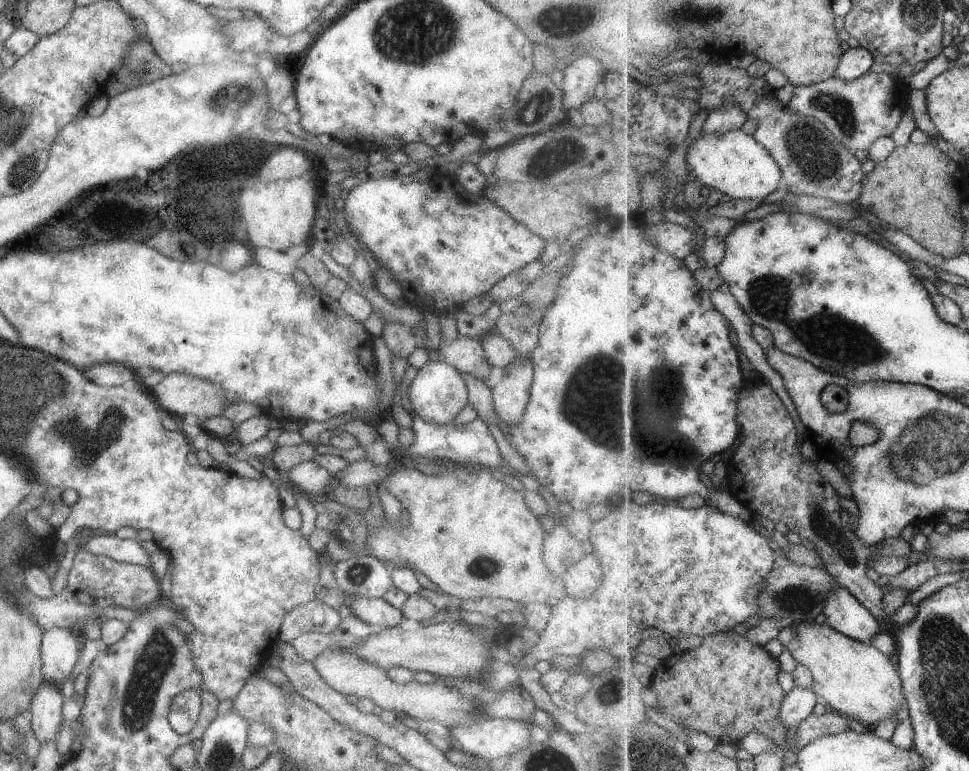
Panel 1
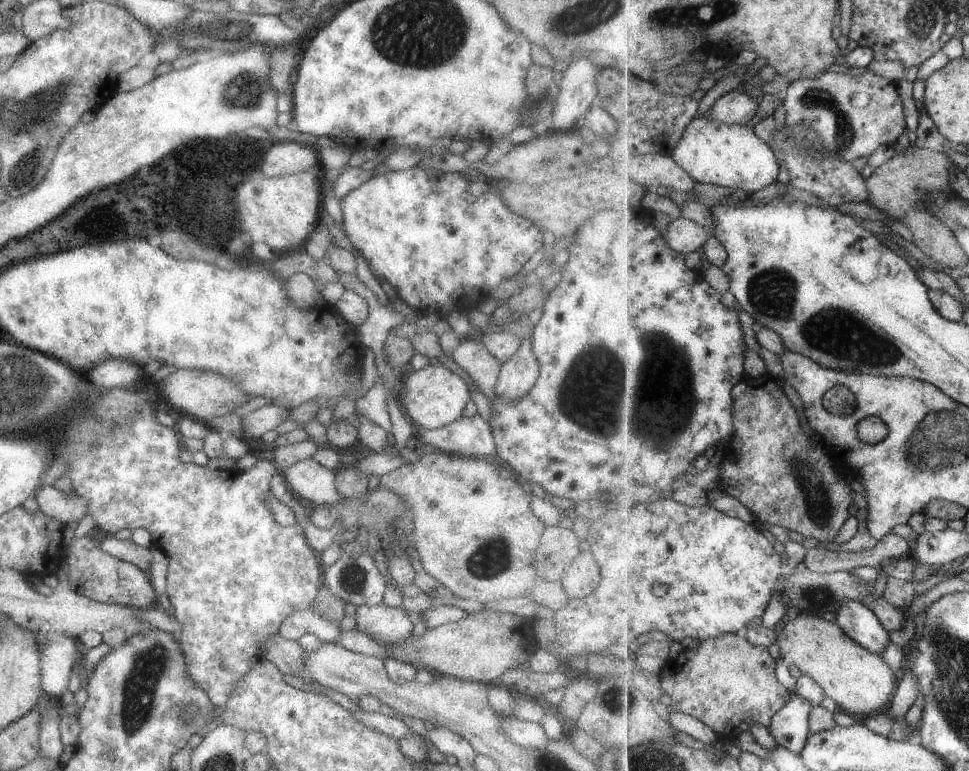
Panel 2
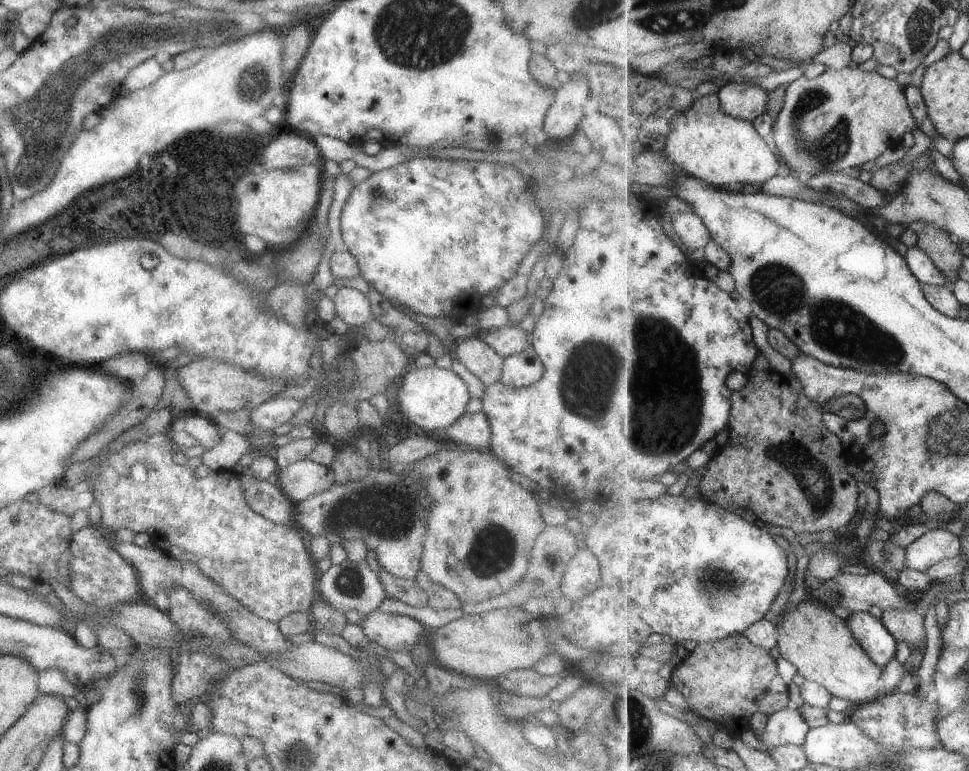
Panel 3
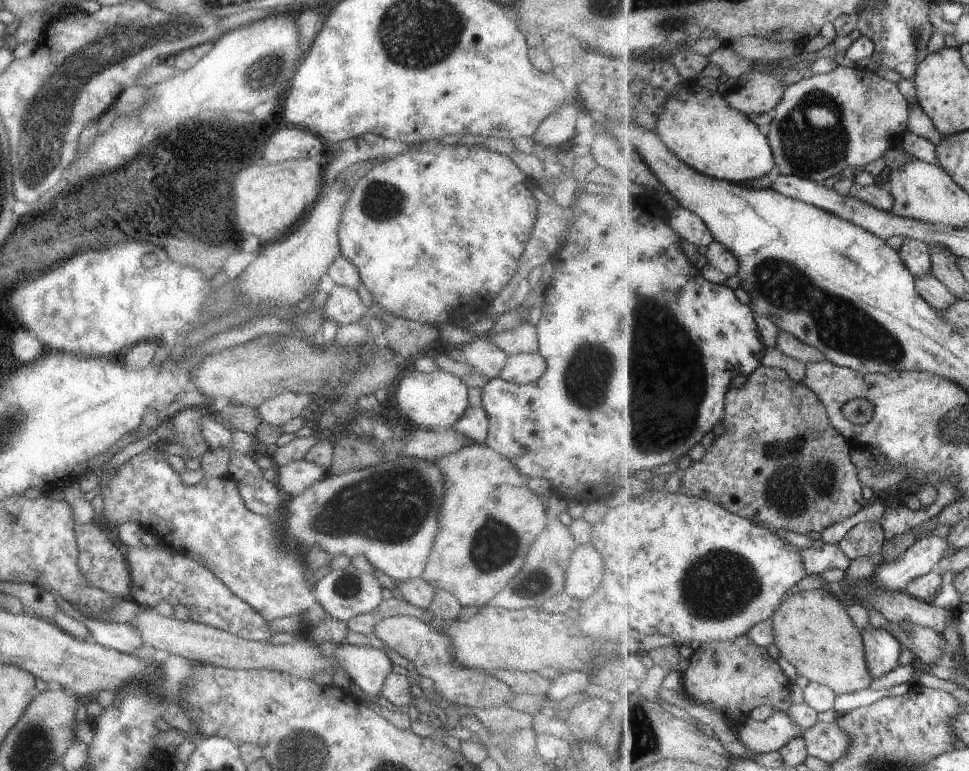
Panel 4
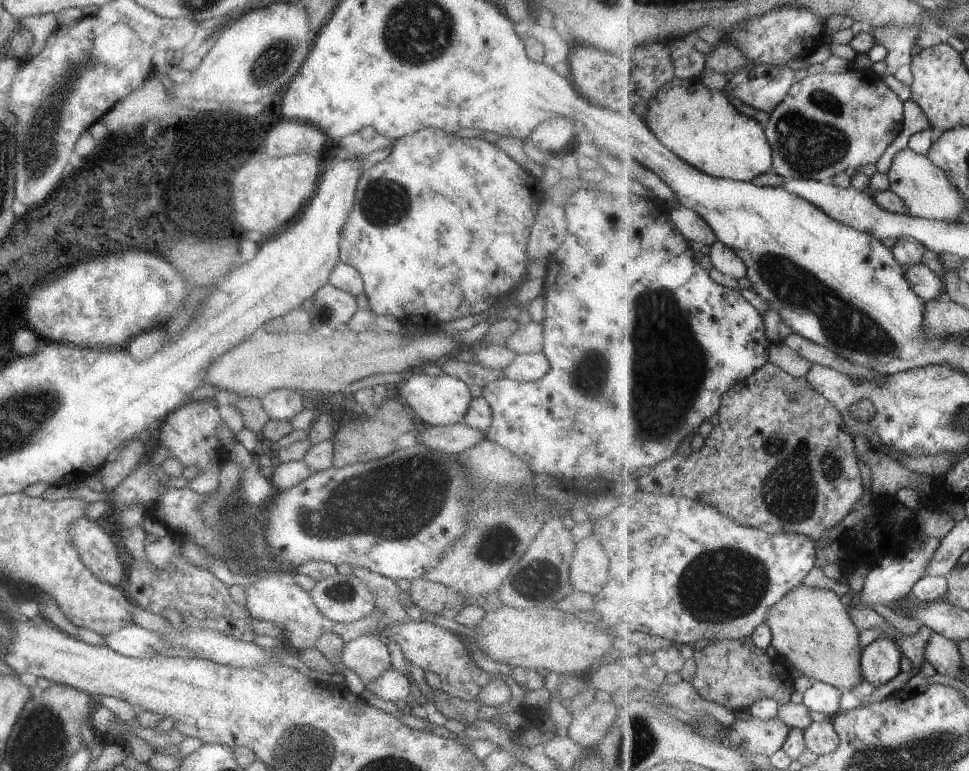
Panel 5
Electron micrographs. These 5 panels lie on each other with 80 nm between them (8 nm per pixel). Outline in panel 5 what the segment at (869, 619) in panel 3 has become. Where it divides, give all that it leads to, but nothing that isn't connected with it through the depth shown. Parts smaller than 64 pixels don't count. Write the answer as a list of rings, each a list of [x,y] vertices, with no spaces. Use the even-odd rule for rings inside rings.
[[[890,639],[871,642],[863,651],[862,675],[871,686],[878,687],[891,682],[901,674],[903,652]]]

